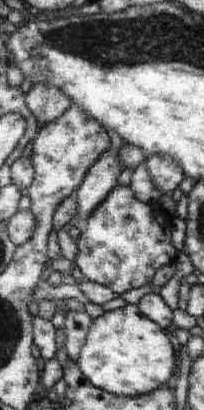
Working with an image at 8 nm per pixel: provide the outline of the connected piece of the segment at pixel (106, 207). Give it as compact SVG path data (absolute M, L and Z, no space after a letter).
M116 185L108 197L92 211L92 215L84 222L85 230L76 241L75 265L77 275L109 287L118 296L135 287L151 283L150 277L154 275L156 269L170 265L170 261L176 255L174 247L170 245L170 239L164 239L164 227L152 215L150 202L143 203L136 199L130 185Z

